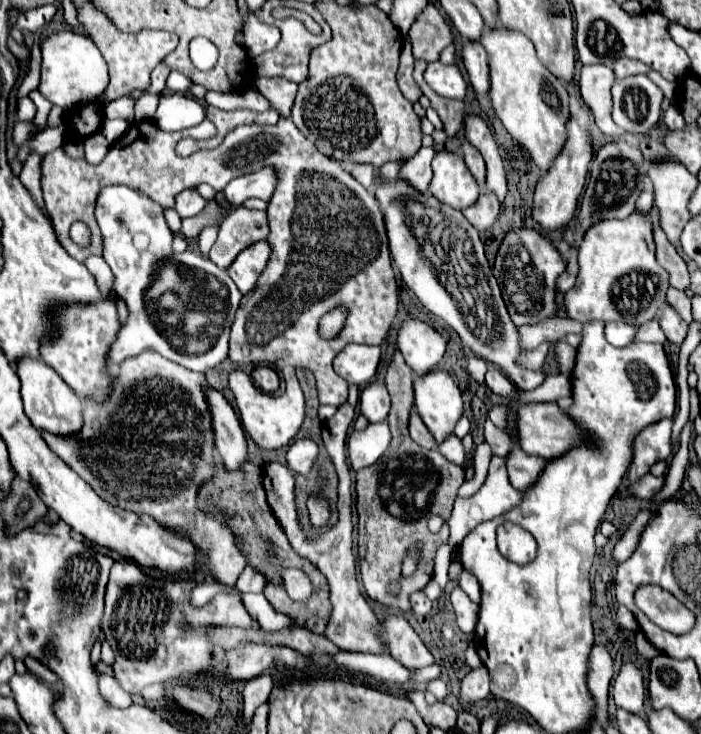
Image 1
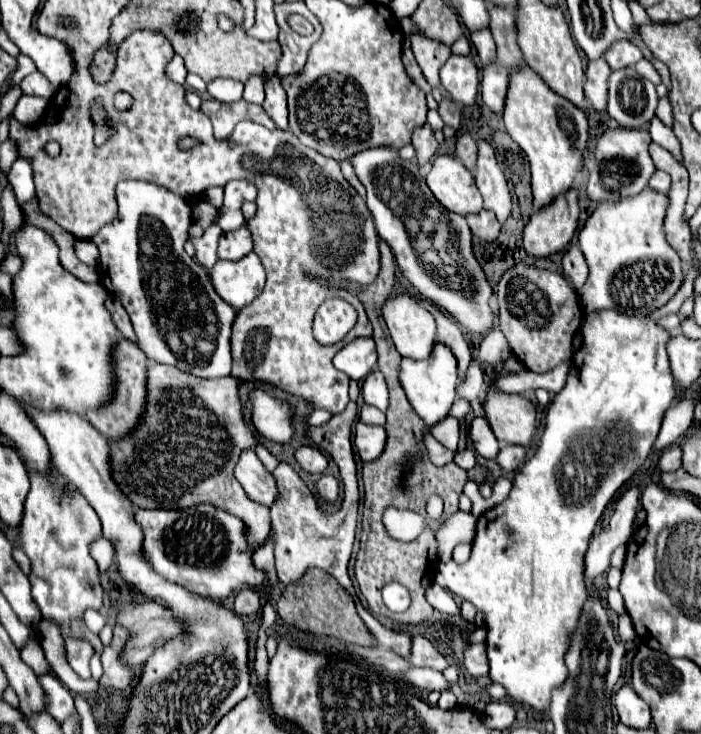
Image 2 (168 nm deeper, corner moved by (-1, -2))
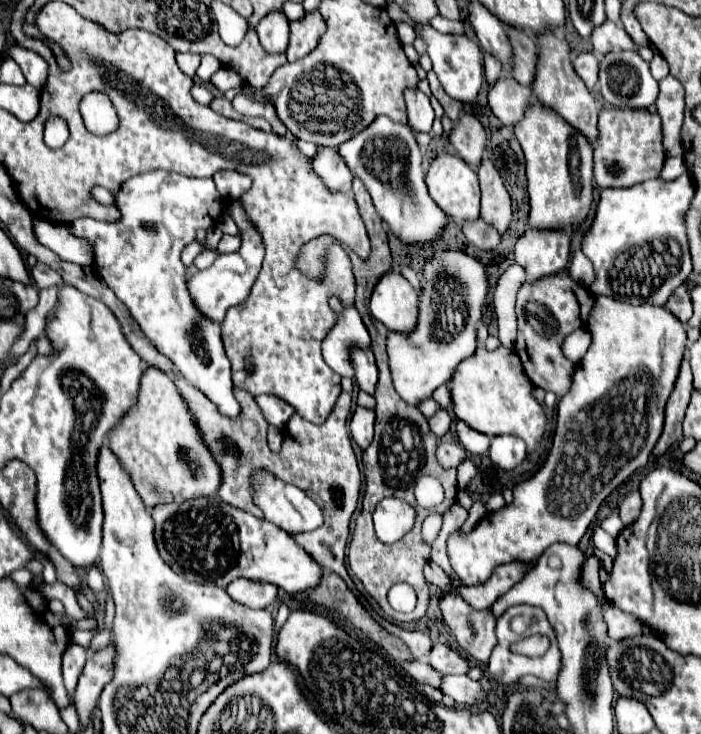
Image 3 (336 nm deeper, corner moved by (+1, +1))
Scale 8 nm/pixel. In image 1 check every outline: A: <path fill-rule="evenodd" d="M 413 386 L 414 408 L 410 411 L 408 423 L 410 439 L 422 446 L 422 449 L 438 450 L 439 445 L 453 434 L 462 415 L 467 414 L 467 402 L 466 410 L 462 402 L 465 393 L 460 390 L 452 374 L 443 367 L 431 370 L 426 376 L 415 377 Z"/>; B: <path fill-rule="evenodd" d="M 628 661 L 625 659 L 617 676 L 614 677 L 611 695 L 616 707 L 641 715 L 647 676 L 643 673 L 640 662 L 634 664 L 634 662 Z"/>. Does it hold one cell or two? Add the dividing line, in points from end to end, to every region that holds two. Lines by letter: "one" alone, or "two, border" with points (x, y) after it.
A: two, border (414, 407), (426, 429), (438, 445)
B: one

